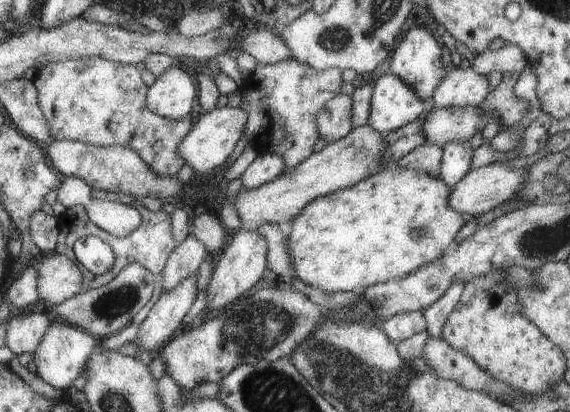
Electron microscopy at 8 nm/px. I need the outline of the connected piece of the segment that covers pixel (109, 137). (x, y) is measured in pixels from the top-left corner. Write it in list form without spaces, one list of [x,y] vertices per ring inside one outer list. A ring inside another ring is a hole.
[[[99,56],[71,58],[66,62],[44,65],[34,77],[39,101],[58,140],[80,141],[96,148],[121,146],[132,149],[161,177],[176,175],[184,161],[177,153],[178,145],[193,129],[192,118],[170,120],[146,109],[144,85],[134,64],[120,64]]]

